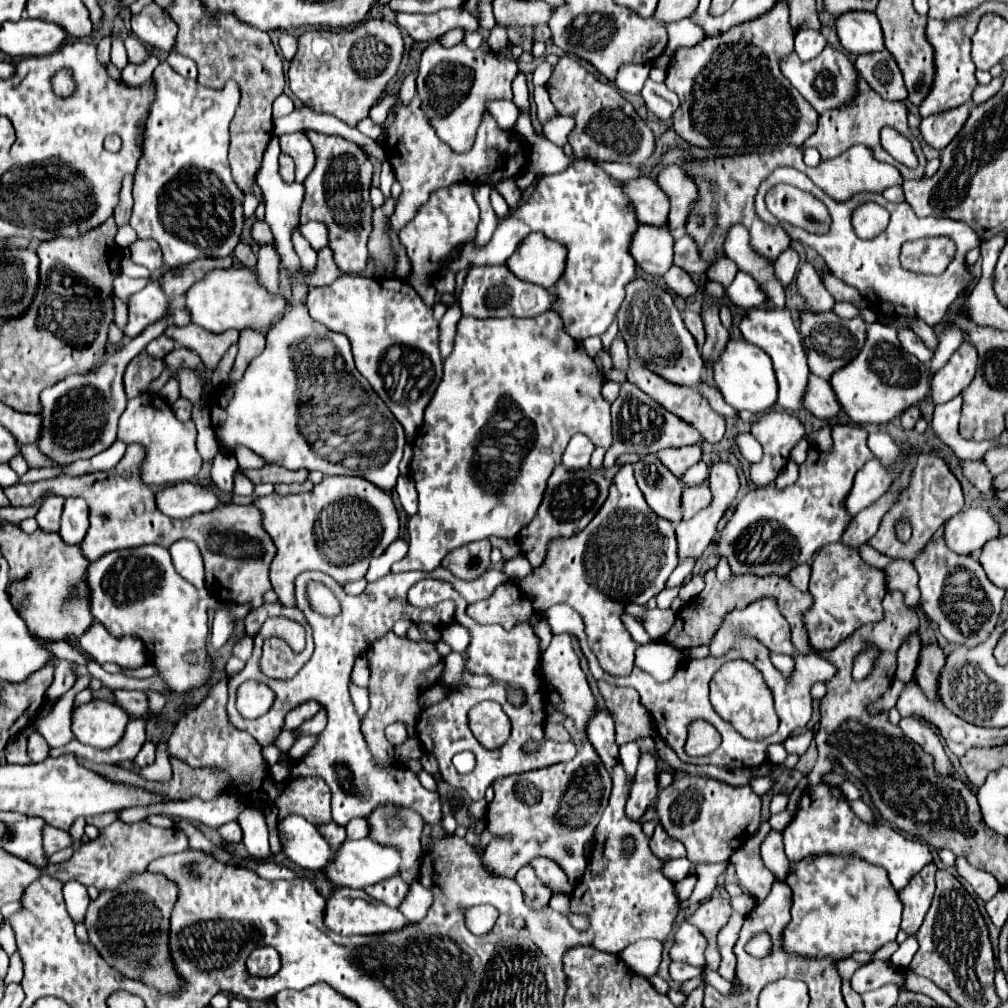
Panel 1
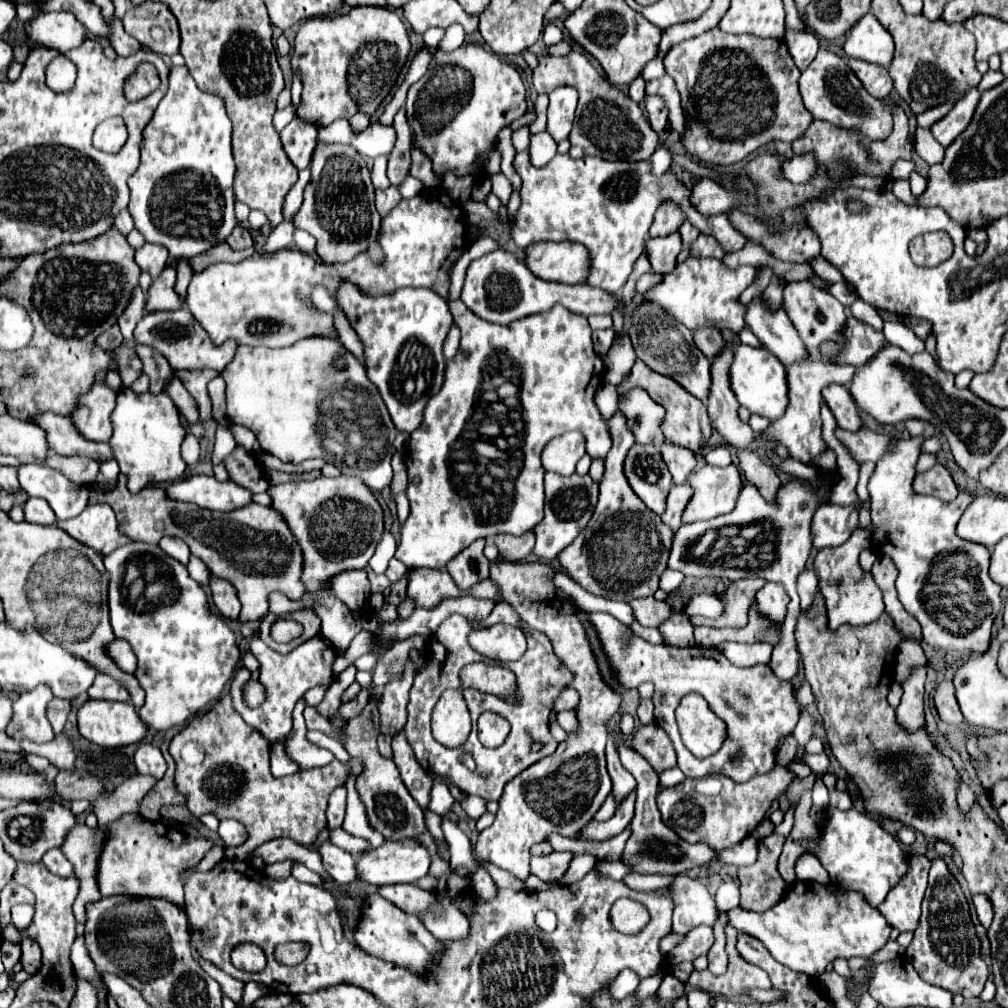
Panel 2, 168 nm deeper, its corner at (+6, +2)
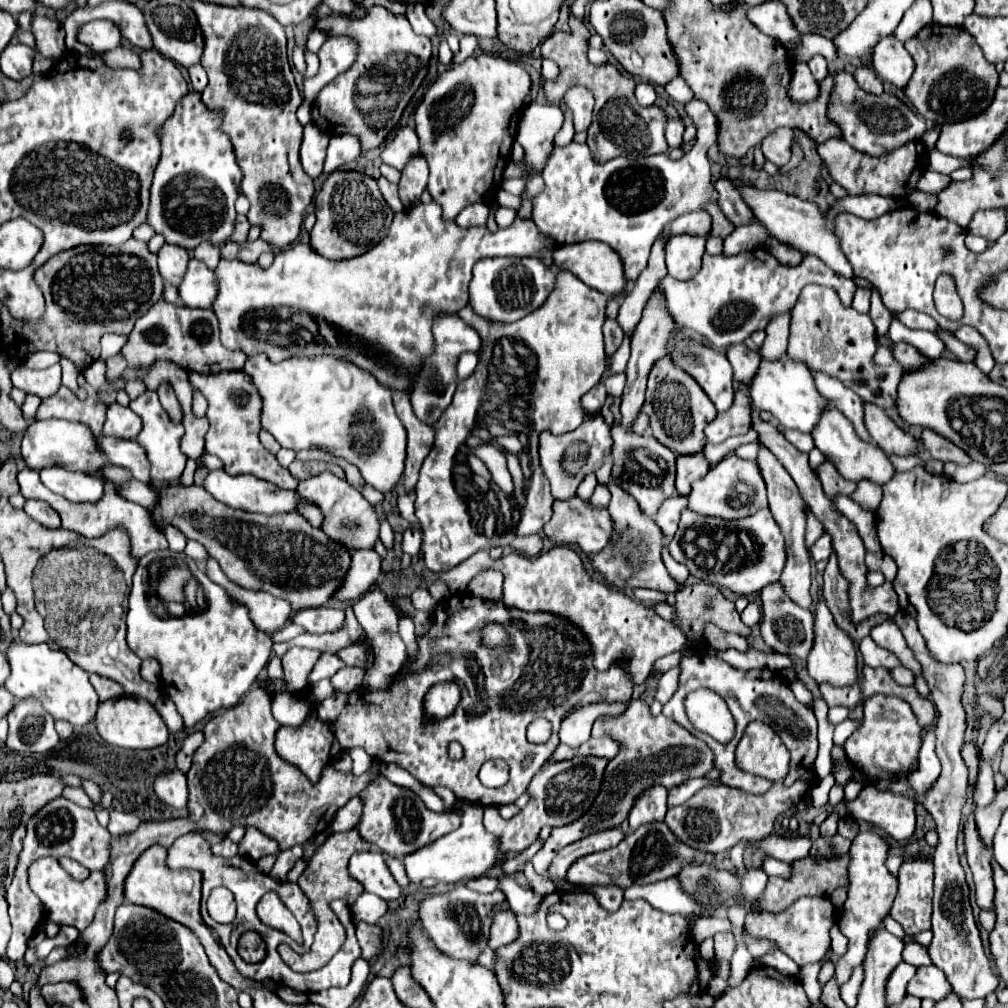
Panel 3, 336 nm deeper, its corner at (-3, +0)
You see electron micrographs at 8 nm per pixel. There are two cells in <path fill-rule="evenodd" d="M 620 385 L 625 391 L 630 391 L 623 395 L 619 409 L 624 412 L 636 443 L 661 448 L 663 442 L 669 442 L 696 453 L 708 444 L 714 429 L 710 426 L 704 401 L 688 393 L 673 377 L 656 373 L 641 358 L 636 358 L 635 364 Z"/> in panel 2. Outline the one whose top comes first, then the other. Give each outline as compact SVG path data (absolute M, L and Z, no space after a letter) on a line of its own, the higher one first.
M636 358L635 364L620 385L625 391L638 388L647 392L649 397L665 410L661 422L664 442L690 449L696 453L699 453L708 444L714 429L710 426L708 410L704 406L704 401L698 400L697 397L688 393L680 383L674 381L673 377L656 373L644 361L641 361L641 358Z
M636 388L623 395L619 409L624 412L636 443L661 448L664 442L661 422L665 414L661 405L653 401L647 392Z

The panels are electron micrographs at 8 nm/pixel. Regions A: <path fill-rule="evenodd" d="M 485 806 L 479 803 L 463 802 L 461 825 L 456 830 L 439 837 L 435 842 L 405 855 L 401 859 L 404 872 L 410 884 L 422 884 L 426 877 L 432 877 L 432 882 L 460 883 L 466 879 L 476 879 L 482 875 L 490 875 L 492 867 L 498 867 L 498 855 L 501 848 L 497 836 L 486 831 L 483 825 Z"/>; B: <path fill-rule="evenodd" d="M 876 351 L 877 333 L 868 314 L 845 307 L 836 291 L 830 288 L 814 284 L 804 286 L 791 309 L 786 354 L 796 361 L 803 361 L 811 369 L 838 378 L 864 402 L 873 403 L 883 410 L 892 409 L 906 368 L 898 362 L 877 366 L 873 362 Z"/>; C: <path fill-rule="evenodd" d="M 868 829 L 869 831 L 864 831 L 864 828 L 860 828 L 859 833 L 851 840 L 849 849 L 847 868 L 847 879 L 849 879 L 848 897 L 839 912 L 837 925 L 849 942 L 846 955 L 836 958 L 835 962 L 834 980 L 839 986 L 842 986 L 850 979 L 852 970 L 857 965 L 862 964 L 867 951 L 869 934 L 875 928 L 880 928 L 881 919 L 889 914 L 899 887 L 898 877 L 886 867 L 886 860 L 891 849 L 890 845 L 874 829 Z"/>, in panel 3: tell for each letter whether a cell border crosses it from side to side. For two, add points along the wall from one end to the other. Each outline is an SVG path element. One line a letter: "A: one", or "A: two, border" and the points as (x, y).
A: one
B: one
C: one

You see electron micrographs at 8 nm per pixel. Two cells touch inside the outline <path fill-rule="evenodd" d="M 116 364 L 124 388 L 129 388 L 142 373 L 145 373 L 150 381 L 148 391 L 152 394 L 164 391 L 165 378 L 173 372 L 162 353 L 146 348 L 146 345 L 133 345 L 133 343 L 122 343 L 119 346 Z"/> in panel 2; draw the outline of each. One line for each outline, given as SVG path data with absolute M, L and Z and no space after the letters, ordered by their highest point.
M122 343L119 346L116 364L124 388L129 388L143 373L141 359L137 356L133 343Z
M134 345L137 356L141 359L142 370L149 377L149 390L152 394L161 393L165 388L165 378L173 372L162 353L146 348L146 345Z

